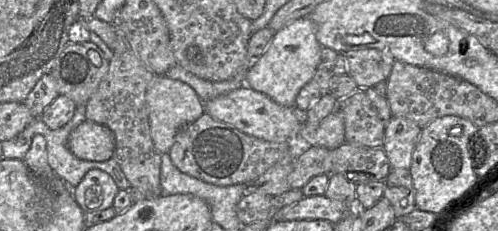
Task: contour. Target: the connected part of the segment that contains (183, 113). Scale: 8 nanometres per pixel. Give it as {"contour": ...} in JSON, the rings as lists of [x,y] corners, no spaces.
{"contour":[[[166,75],[153,76],[146,91],[146,103],[151,137],[160,154],[169,153],[179,130],[196,121],[205,112],[204,102],[190,85]]]}

